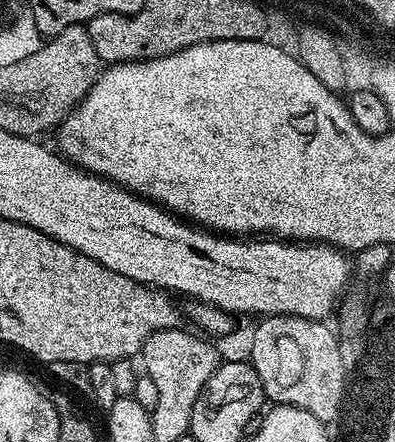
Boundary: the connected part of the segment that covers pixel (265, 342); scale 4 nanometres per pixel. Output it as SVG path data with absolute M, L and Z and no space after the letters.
M273 314L264 317L260 322L263 323L251 334L249 361L261 380L264 395L272 403L301 408L310 412L312 416L317 416L317 420L326 423L330 414L335 414L341 390L341 368L337 360L339 354L335 352L335 347L340 345L337 334L329 335L323 330L326 321L292 314Z

